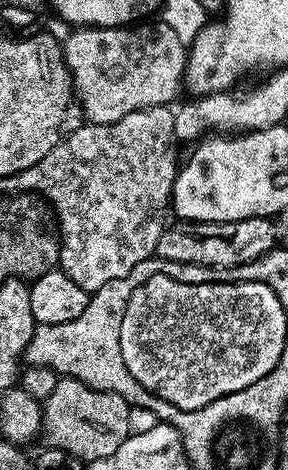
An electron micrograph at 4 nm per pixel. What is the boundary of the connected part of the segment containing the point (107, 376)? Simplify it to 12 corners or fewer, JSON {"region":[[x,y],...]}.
{"region":[[149,259],[93,290],[77,319],[36,325],[22,352],[129,406],[153,394],[122,359],[122,315],[149,277],[179,278]]}

